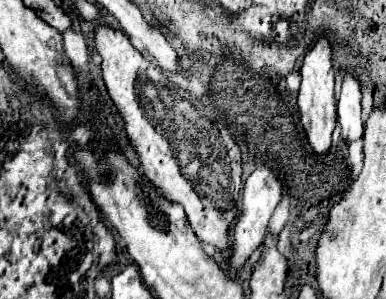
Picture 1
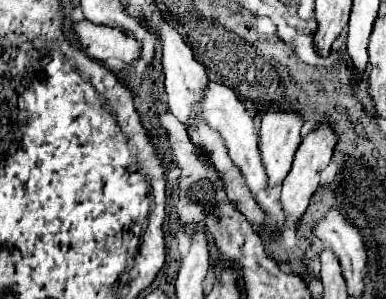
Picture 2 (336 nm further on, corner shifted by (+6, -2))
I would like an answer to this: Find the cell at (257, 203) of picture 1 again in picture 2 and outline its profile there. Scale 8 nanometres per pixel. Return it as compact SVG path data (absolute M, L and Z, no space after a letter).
M274 109L262 117L260 155L270 185L282 183L290 171L294 153L302 141L302 115L292 109Z

